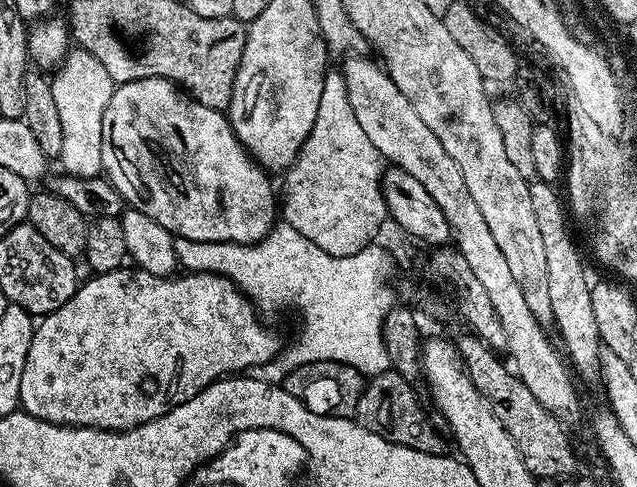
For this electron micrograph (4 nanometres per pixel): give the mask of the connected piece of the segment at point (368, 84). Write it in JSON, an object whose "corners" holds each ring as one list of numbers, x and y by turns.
{"corners":[[362,57,347,58,343,62,347,63,340,68,348,101,352,105,352,113,356,113,356,121,360,121,365,135,370,138,372,145,376,145,383,160,387,164,403,167,408,173,412,173,412,177,416,177,416,181,420,181,420,185,428,189,433,201,444,213,458,250,467,258,472,273,483,283,483,288,487,291,492,306,495,307,500,325,504,328,505,350,514,361,512,365,515,372,524,381,524,385,528,385,528,393,532,393,532,397,536,397,539,405,552,415,565,417,572,414,578,405,578,391,574,388,575,380,572,378,571,370,563,356,560,353,558,356,553,345,546,340,546,335,542,332,543,324,525,304,524,295,509,270,508,261,493,240,492,233,485,224,484,215,472,198,472,193,468,193,468,185,464,185,464,173,460,173,456,161,448,157,436,133,432,133,432,129,428,129,428,125,420,121,408,97,404,97,400,89,396,89,396,85,385,70,373,58,372,60,358,58]]}

